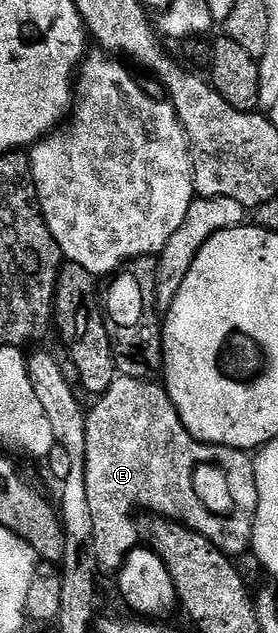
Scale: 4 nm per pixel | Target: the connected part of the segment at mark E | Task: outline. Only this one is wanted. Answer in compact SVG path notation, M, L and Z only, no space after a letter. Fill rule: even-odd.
M122 375L120 377L114 378L113 384L108 387L107 390L105 390L105 394L100 396L96 400L97 403L92 408L91 406L88 408L85 420L87 421L87 453L85 454L85 481L86 481L86 487L87 487L87 505L90 506L91 511L91 525L93 526L93 554L96 558L98 568L102 572L105 571L113 571L112 573L120 572L122 563L125 562L126 555L129 554L130 551L133 550L134 547L138 546L139 543L139 531L138 528L135 526L133 527L133 523L131 520L129 520L129 510L132 509L132 507L142 507L143 510L149 511L145 513L152 513L154 516L157 517L164 517L167 519L172 519L175 523L182 523L184 527L189 527L193 531L198 531L203 537L207 537L218 547L220 551L224 551L226 555L230 557L238 557L237 555L241 555L244 553L244 551L248 552L250 550L251 544L253 542L253 522L255 521L255 513L257 512L257 502L259 501L259 493L257 492L257 486L255 485L255 473L253 472L253 459L250 458L248 454L244 451L236 451L234 447L214 447L211 443L200 443L200 441L197 440L193 434L191 434L187 428L183 425L183 421L179 417L179 413L175 409L175 405L171 401L171 397L169 396L169 392L165 390L164 386L160 382L157 381L139 381L138 379L132 379L131 377L127 377L126 375ZM200 463L213 463L213 467L217 471L222 471L223 474L225 474L225 491L229 495L217 495L214 497L214 499L200 499L199 496L196 495L195 492L193 492L193 474L197 471L197 466L200 465Z

